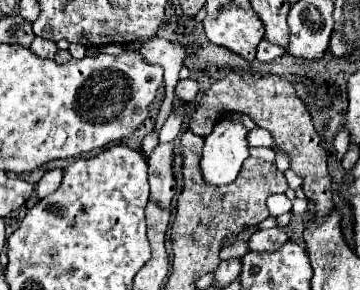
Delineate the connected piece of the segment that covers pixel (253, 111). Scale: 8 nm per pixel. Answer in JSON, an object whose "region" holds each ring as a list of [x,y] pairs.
{"region":[[[229,72],[223,80],[215,82],[195,106],[195,114],[191,116],[189,130],[197,136],[209,136],[213,124],[229,112],[247,114],[257,126],[269,130],[275,138],[277,148],[283,148],[291,156],[291,168],[301,174],[305,180],[303,192],[315,204],[317,214],[325,214],[333,208],[333,194],[331,194],[331,178],[327,172],[327,152],[321,146],[321,138],[313,128],[309,112],[305,104],[297,98],[295,88],[281,76],[253,76],[253,74],[239,74]]]}

